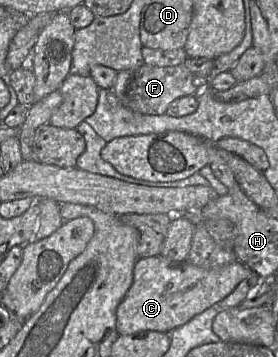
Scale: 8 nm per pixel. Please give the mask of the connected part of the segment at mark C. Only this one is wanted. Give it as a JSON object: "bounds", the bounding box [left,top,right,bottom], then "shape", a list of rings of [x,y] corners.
{"bounds":[116,256,252,335],"shape":[[[162,256],[141,257],[133,268],[132,285],[116,309],[116,330],[119,335],[142,331],[171,332],[207,308],[221,302],[252,272],[240,261],[219,268],[205,269],[186,261],[173,262]]]}

